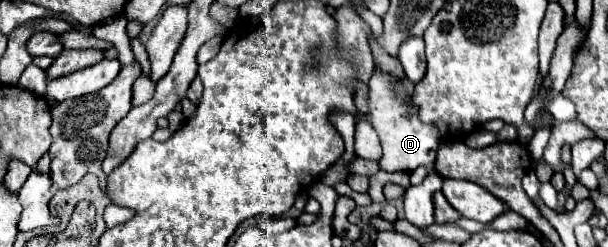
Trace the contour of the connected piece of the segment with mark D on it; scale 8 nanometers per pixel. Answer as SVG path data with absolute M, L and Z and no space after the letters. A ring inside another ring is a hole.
M375 70L373 78L369 80L369 120L371 126L377 130L381 146L383 146L383 156L379 160L381 170L385 172L413 172L419 166L427 166L435 162L435 152L439 148L439 132L435 126L427 126L421 120L417 120L417 114L409 102L411 98L407 96L407 90L401 80L383 74ZM413 110L413 116L407 116Z

